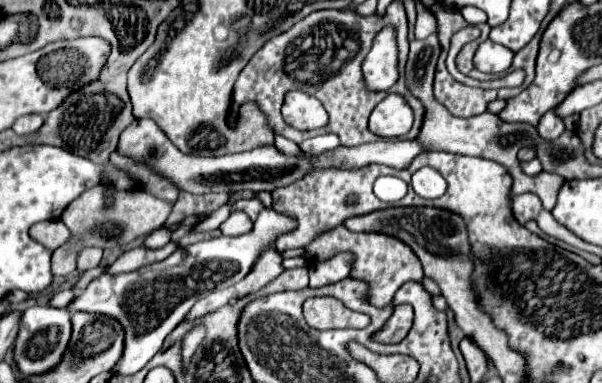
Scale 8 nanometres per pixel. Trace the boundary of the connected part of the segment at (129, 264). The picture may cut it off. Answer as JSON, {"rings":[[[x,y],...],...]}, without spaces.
{"rings":[[[171,241],[161,249],[147,249],[147,247],[137,247],[131,251],[125,251],[113,265],[109,265],[105,269],[105,273],[117,275],[117,273],[127,273],[127,271],[137,271],[145,265],[151,265],[155,261],[163,261],[165,257],[169,257],[173,251],[177,249],[177,245]]]}

